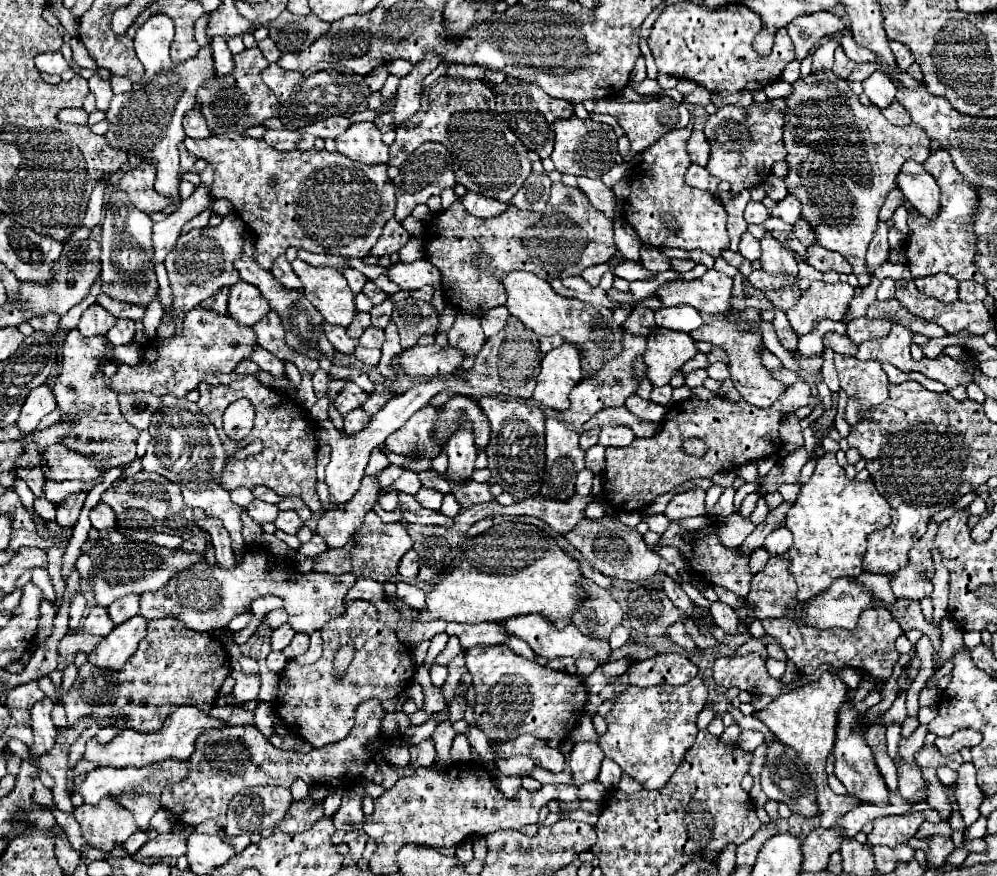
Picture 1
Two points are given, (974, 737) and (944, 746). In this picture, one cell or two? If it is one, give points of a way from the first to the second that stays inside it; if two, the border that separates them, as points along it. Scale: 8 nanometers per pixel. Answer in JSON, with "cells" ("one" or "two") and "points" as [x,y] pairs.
{"cells":"one","points":[[959,738]]}

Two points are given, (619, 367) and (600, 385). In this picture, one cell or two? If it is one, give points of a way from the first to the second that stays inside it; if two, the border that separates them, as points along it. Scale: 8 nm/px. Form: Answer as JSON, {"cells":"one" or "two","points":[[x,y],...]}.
{"cells":"one","points":[[608,373]]}

